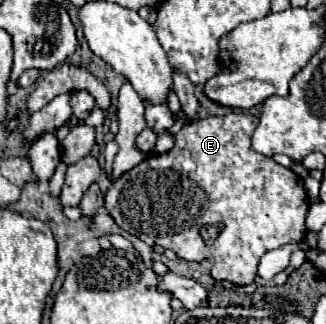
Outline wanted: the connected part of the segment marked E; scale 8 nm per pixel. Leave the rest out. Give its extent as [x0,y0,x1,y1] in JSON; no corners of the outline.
[105,112,309,284]

